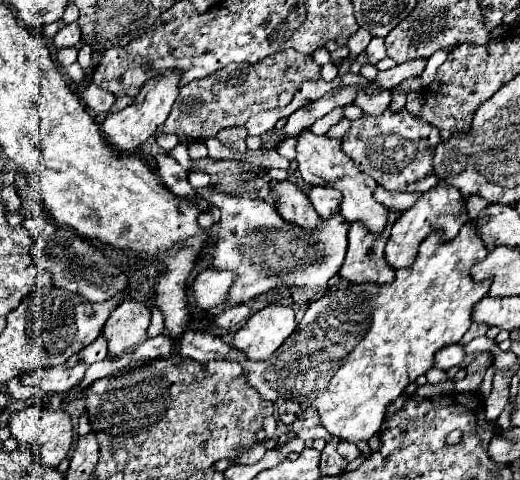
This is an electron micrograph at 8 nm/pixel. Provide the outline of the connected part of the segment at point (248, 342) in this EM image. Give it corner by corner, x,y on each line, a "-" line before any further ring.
269,305
257,313
253,313
245,325
235,333
233,337
233,345
237,349
241,349
247,359
269,359
273,355
273,351
277,347
281,347
281,343
295,331
295,313
291,307
285,307
285,305

